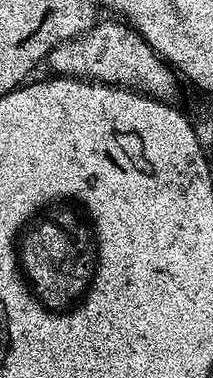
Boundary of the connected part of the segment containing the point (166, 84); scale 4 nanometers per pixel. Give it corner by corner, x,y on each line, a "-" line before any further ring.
99,21
90,32
56,47
46,61
51,71
55,75
75,76
76,79
86,79
93,83
130,88
162,101
173,99
178,78
171,65
161,60
134,28
113,21

